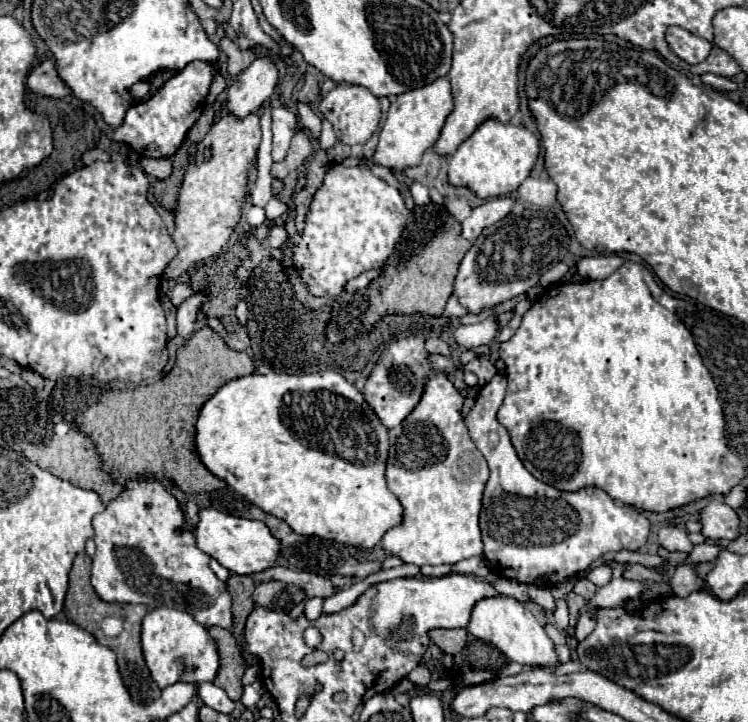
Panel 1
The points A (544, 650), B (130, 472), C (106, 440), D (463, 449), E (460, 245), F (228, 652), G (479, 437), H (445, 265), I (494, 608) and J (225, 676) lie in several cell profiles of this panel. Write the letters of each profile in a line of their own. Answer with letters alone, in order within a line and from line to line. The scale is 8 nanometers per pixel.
A I
B C
D
E H
F J
G

